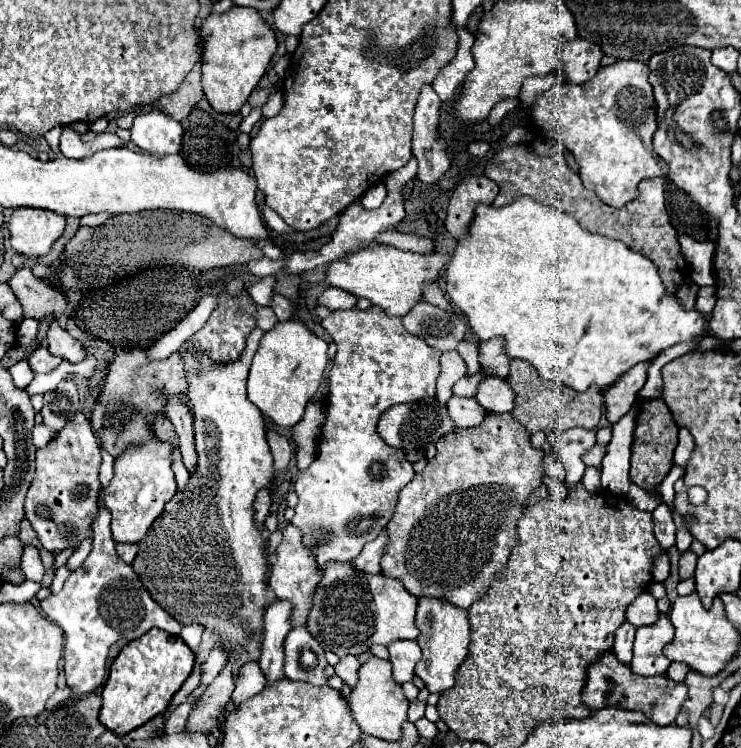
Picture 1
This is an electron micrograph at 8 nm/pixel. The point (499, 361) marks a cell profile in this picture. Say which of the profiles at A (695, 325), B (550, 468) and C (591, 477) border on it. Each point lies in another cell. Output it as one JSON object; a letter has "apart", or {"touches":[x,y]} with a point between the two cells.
{"A":{"touches":[502,346]},"B":"apart","C":"apart"}

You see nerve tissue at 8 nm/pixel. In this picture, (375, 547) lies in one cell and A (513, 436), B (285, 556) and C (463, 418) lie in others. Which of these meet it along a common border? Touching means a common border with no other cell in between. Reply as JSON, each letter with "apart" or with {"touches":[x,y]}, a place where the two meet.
{"A":{"touches":[383,549]},"B":"apart","C":"apart"}

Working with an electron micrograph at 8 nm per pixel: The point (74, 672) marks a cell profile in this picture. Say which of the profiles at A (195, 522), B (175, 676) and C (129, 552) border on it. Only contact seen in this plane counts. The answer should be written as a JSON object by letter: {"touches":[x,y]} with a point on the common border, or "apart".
{"A":{"touches":[154,599]},"B":{"touches":[159,629]},"C":{"touches":[119,556]}}

